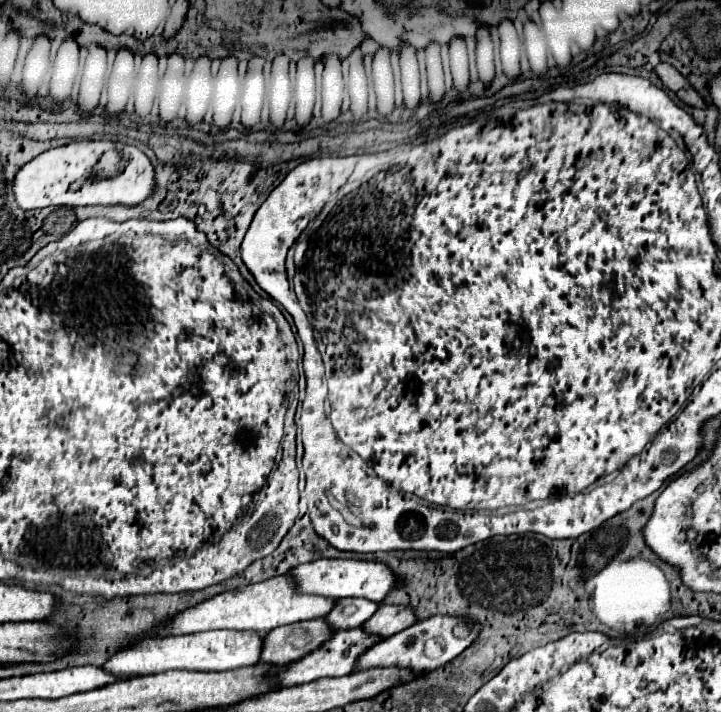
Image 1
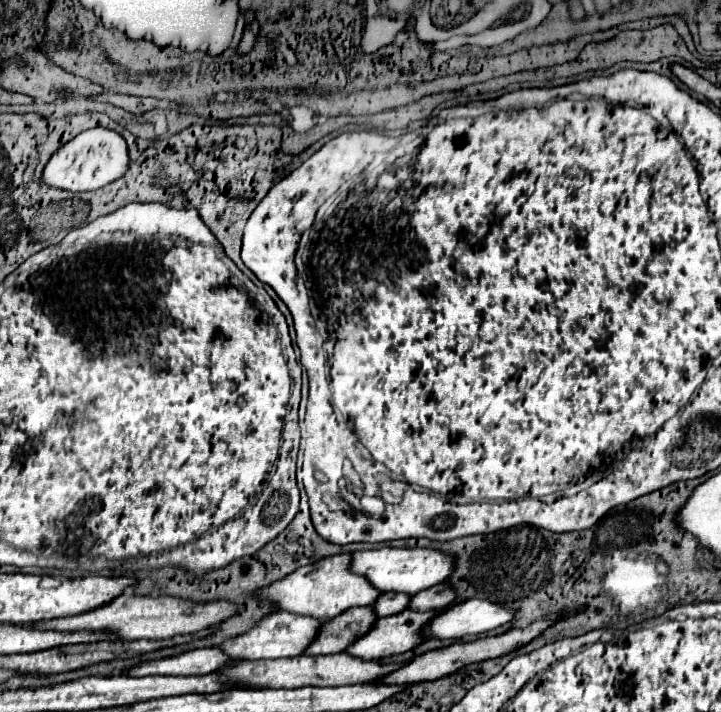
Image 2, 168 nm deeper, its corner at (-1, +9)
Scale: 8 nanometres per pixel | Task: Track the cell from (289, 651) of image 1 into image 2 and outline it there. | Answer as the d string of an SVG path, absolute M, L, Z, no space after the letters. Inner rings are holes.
M370 606L344 610L338 618L328 618L320 624L318 634L314 636L314 644L306 648L306 654L338 654L348 644L352 644L358 636L366 634L374 624L376 616Z

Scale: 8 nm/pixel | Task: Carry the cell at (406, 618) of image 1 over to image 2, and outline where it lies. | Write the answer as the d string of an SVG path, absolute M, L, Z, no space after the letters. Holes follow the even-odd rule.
M444 582L444 584L436 584L436 586L430 586L418 594L414 594L410 598L410 606L408 610L414 610L414 612L434 612L434 610L440 610L448 604L454 602L454 590L450 590L450 586Z

